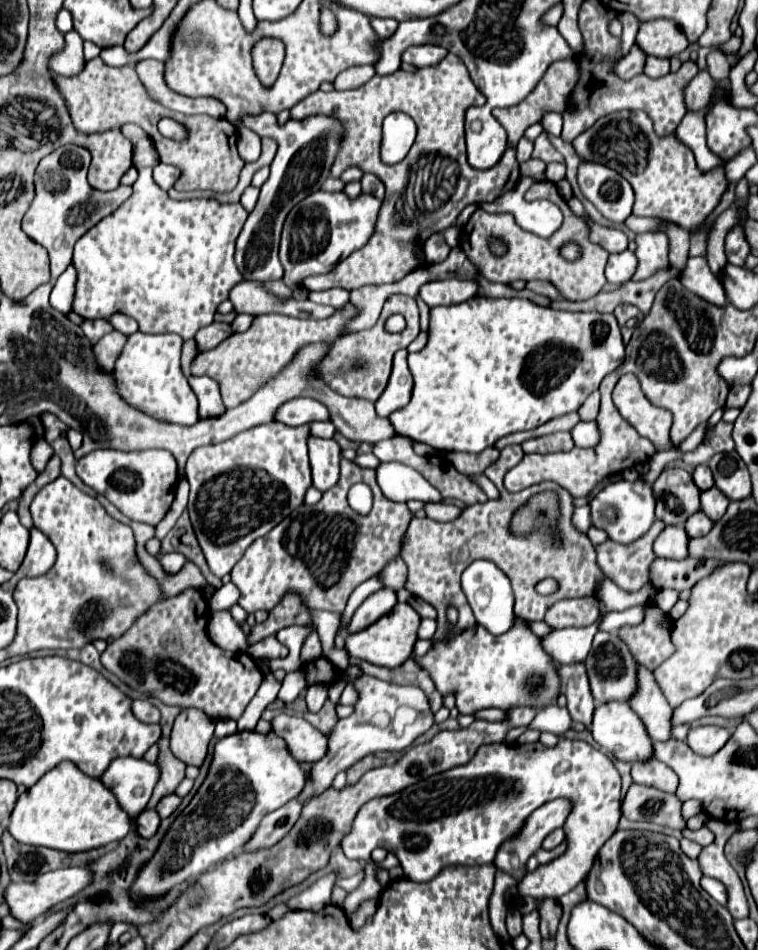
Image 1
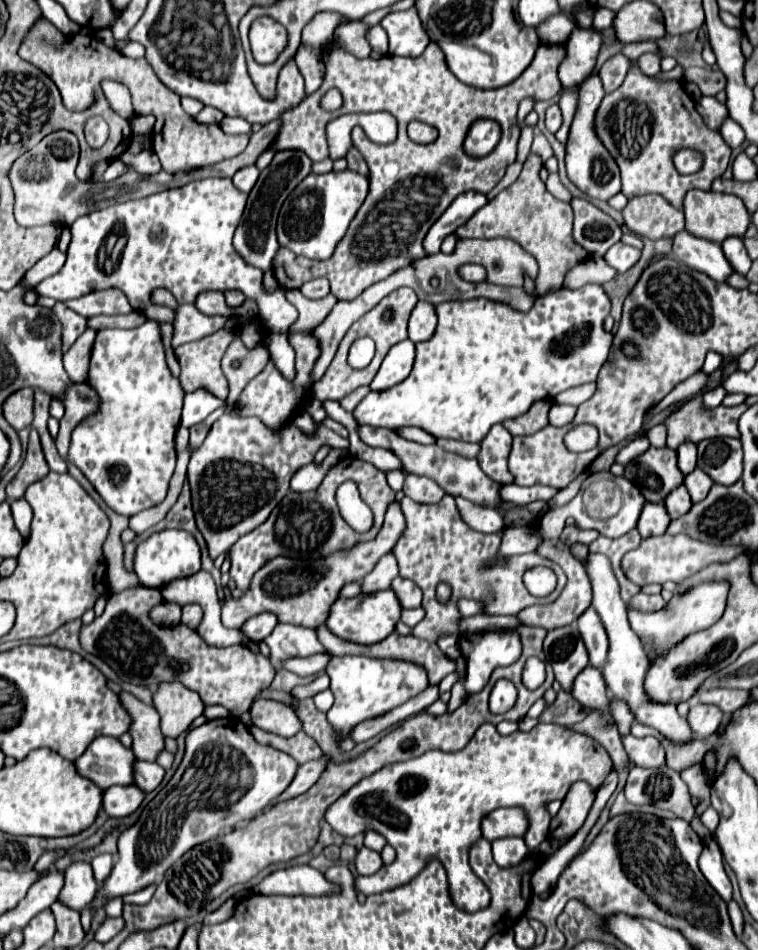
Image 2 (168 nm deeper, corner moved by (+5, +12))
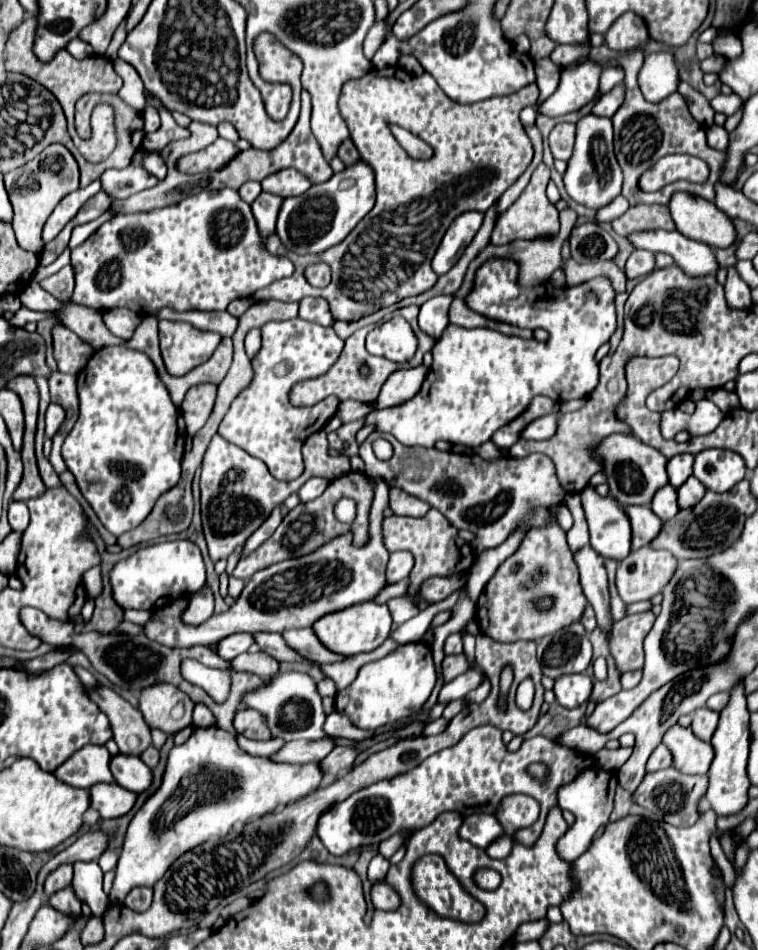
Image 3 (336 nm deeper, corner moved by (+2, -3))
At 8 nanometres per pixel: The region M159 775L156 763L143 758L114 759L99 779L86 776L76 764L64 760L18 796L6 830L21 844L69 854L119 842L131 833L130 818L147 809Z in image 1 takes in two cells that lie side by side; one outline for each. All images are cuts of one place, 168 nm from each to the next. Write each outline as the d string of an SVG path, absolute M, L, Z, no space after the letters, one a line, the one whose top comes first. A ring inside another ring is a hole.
M120 757L120 759L114 759L111 764L108 764L107 771L103 772L99 780L116 797L120 808L127 812L130 818L134 818L136 814L147 809L148 801L152 797L159 775L160 770L156 763L147 762L143 758Z
M64 760L18 796L6 830L21 844L72 854L123 840L131 833L130 820L101 780L86 776L76 764Z

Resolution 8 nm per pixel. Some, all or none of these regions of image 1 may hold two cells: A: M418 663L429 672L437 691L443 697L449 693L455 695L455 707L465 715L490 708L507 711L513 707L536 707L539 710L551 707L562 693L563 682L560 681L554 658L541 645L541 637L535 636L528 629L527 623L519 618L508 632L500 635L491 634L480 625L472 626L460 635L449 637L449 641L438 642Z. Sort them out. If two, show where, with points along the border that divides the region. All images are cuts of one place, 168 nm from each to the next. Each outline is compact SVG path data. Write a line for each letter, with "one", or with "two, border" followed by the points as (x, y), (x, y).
A: one

